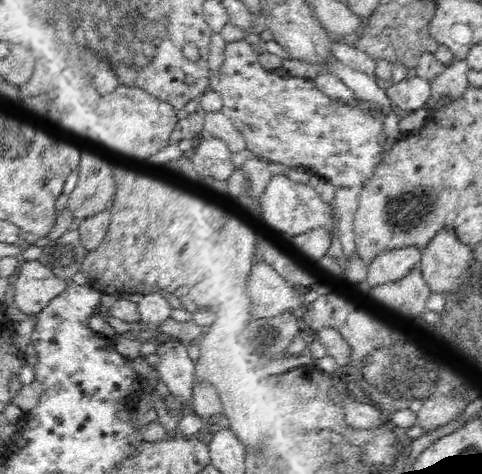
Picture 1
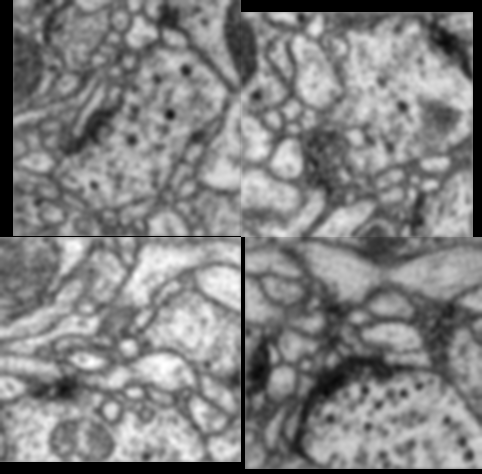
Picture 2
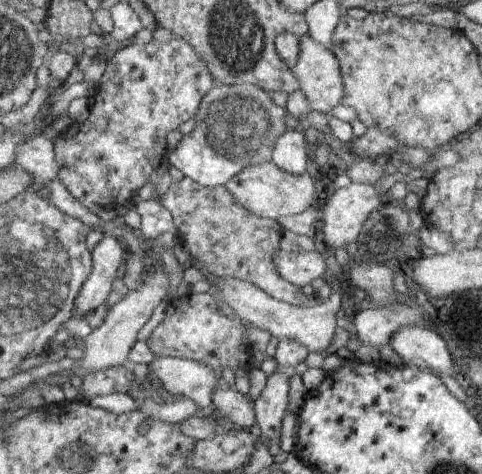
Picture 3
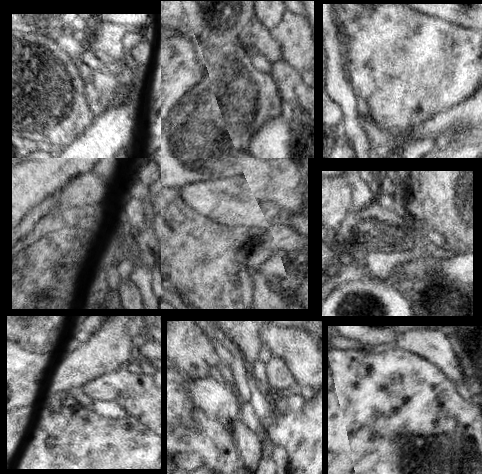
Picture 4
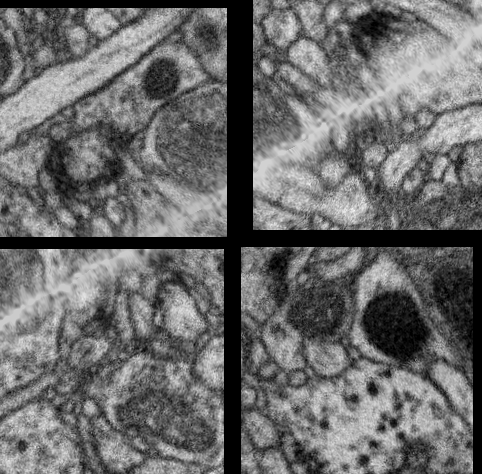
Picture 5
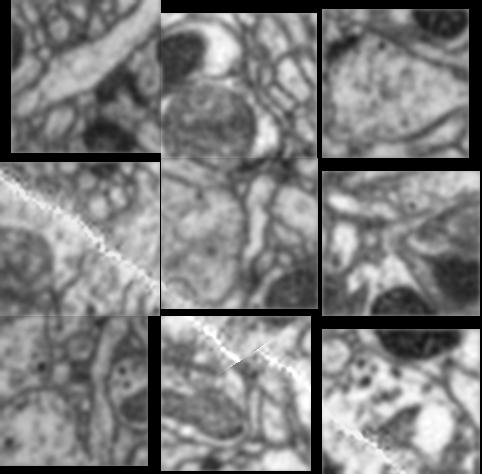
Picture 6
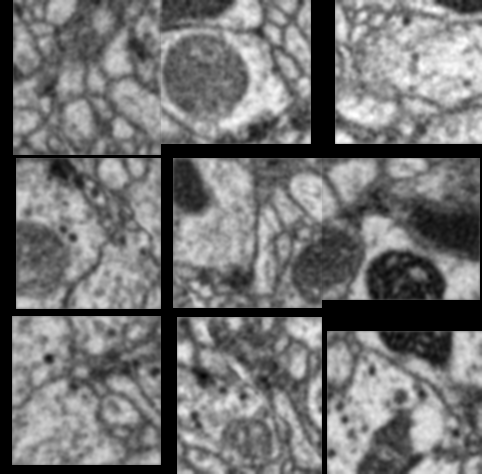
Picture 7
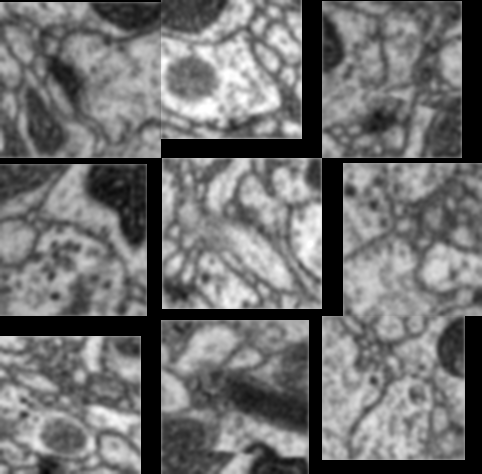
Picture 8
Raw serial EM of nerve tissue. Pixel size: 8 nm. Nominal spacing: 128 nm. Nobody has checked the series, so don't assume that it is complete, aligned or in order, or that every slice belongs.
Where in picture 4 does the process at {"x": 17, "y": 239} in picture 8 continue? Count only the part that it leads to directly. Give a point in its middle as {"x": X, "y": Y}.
{"x": 300, "y": 349}

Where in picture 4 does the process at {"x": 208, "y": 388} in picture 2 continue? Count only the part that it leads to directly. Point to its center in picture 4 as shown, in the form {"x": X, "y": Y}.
{"x": 252, "y": 450}

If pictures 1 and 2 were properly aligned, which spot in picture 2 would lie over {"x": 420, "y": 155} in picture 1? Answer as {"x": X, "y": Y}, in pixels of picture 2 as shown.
{"x": 201, "y": 35}

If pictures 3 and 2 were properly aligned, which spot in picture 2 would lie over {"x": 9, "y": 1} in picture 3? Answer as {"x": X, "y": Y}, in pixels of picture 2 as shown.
{"x": 24, "y": 18}

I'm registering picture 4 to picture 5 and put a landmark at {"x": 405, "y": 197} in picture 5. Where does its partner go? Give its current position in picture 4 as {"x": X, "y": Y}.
{"x": 352, "y": 214}

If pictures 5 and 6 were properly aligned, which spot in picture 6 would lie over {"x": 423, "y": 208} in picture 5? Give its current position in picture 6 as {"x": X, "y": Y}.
{"x": 380, "y": 241}

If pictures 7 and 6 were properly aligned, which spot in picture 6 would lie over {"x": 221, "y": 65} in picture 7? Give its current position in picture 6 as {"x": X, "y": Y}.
{"x": 218, "y": 113}

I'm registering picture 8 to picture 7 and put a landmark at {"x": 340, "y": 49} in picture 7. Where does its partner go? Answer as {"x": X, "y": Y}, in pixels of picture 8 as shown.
{"x": 295, "y": 42}

